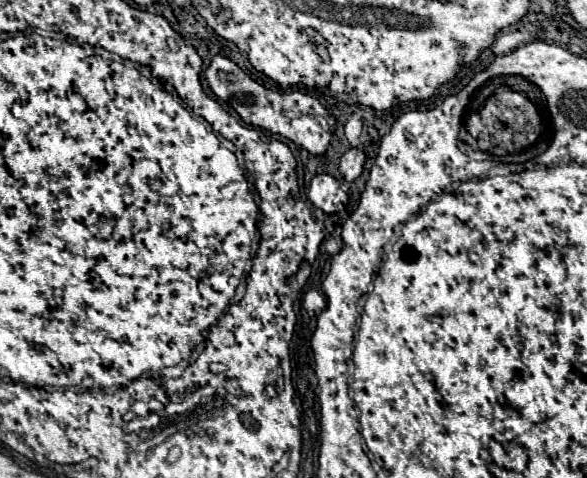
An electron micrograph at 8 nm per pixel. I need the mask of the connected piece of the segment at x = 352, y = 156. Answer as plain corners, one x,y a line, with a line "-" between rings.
349,149
347,153
343,153
339,161
339,173
343,175
345,181
355,181
363,171
363,163
365,163
365,153
359,149

